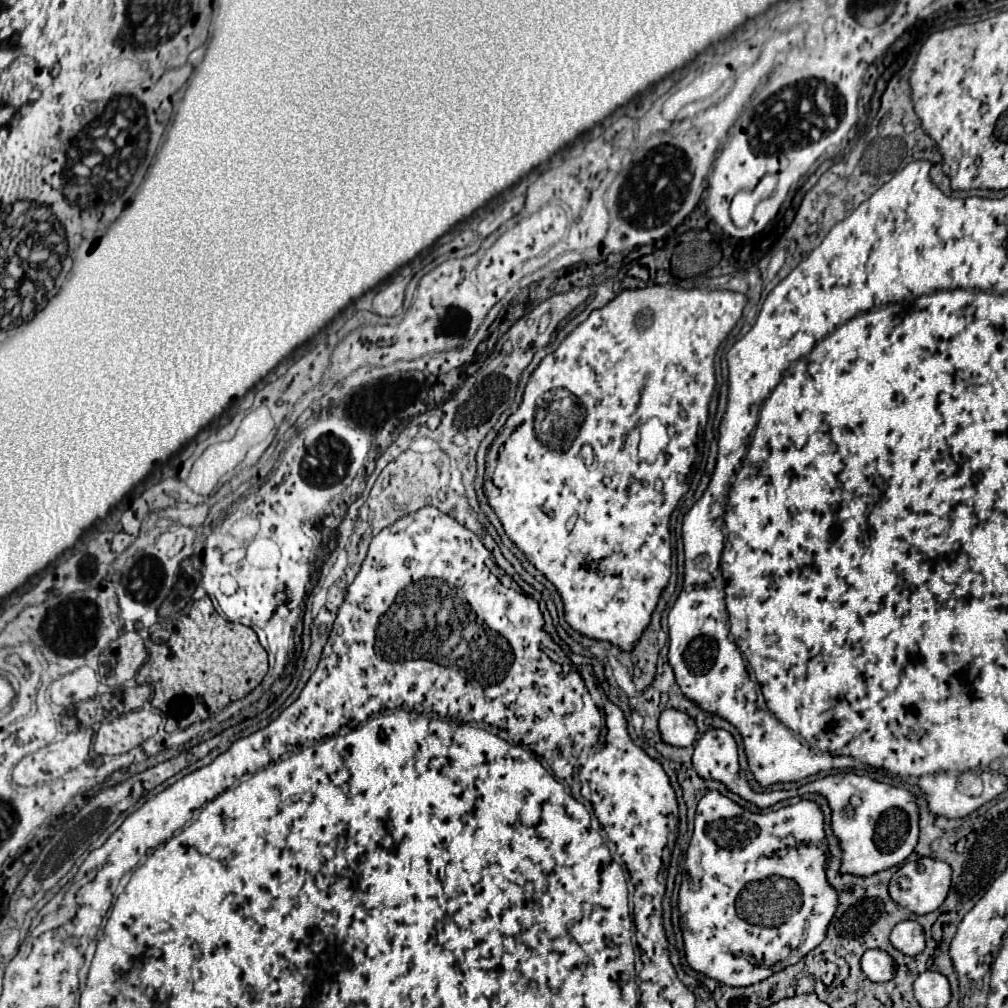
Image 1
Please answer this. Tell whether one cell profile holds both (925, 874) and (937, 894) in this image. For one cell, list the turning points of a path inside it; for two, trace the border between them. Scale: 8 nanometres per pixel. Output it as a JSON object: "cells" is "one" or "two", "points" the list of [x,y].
{"cells":"one","points":[[921,891]]}

